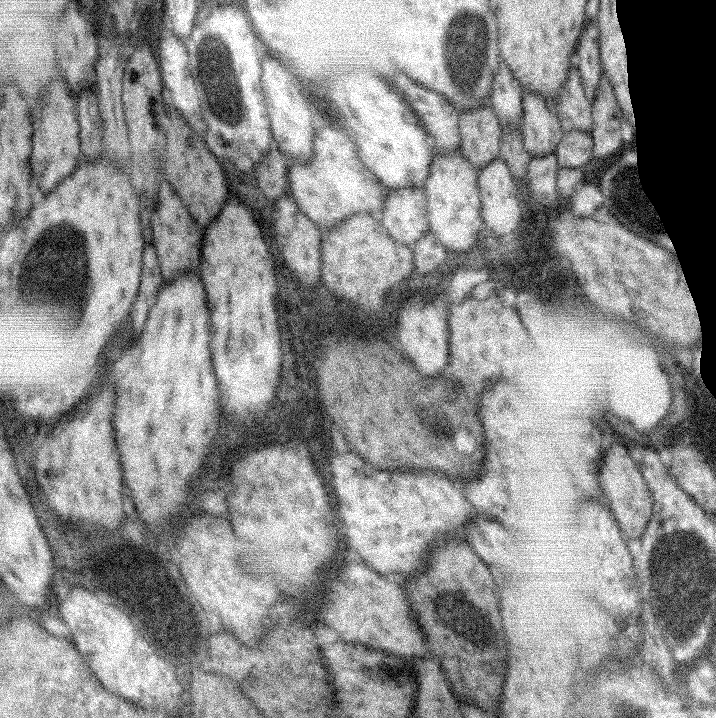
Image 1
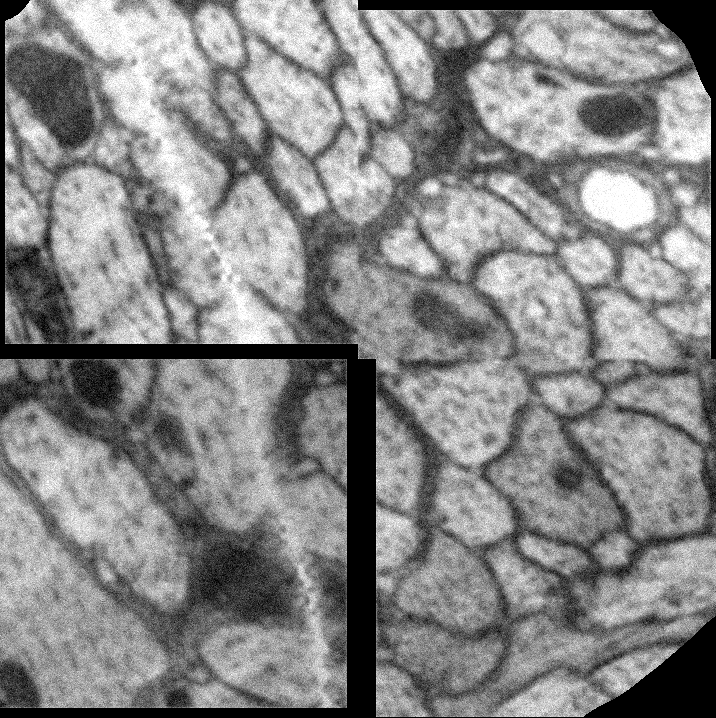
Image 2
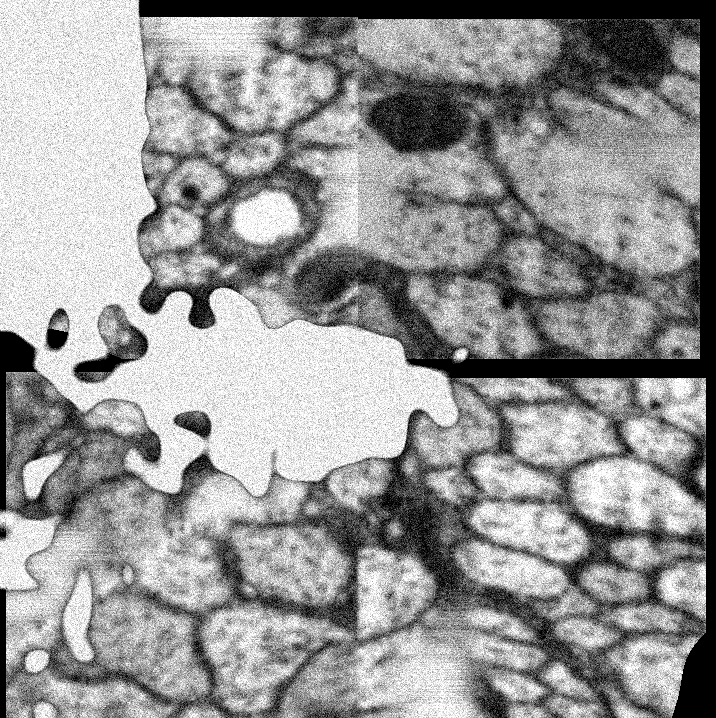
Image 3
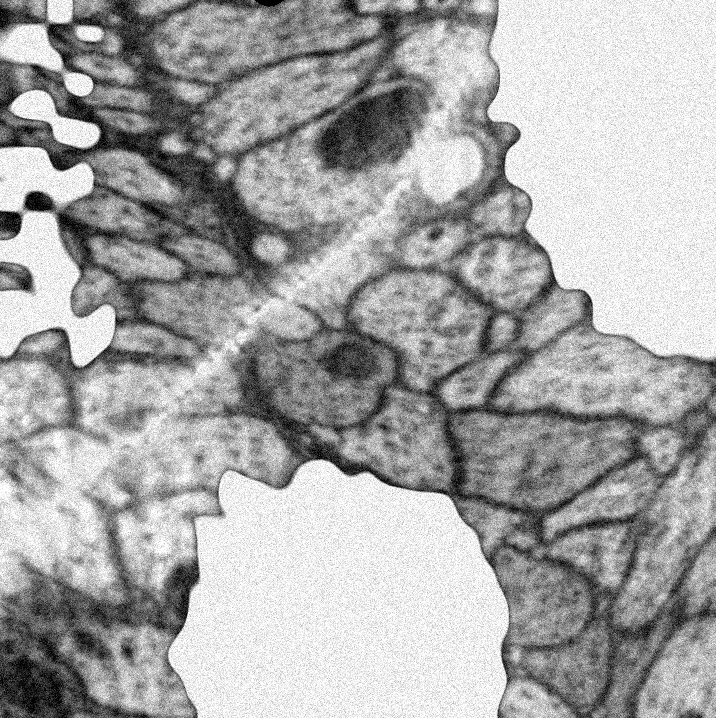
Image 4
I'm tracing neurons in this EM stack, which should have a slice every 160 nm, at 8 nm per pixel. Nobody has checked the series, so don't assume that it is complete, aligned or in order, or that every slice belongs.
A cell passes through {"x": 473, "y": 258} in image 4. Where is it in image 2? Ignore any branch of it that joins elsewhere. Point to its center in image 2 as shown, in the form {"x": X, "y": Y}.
{"x": 629, "y": 340}

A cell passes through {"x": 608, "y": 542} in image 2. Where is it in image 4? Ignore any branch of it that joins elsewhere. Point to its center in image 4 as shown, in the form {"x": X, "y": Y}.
{"x": 666, "y": 445}

